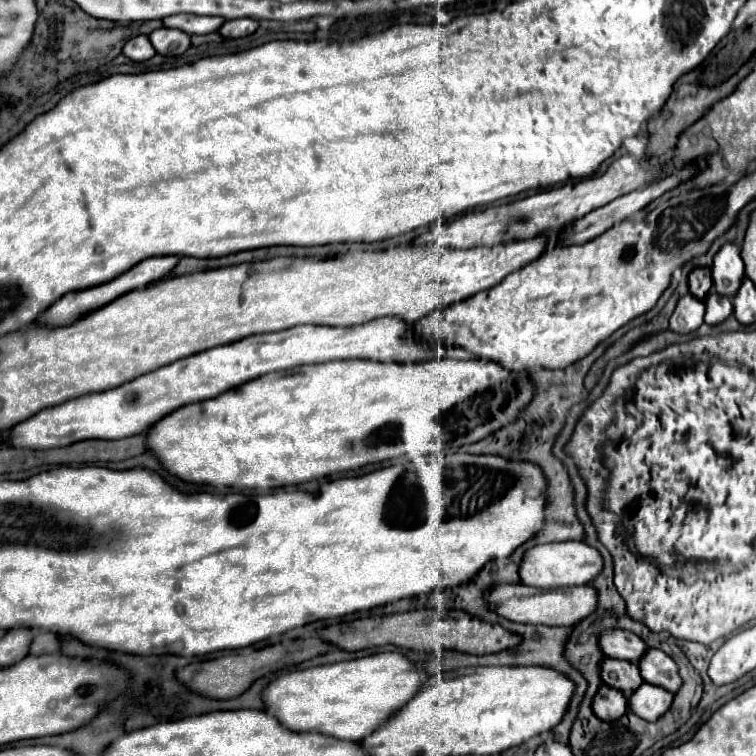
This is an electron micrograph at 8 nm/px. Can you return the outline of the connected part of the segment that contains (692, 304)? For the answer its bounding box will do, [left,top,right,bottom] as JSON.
[670,294,704,334]

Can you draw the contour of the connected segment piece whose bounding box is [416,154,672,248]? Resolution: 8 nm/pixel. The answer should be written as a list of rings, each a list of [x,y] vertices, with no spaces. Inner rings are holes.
[[[622,154],[600,176],[590,176],[590,178],[576,180],[576,182],[566,182],[562,186],[554,186],[550,190],[538,192],[538,194],[528,196],[528,198],[520,198],[520,200],[510,202],[510,204],[488,206],[488,208],[482,208],[482,210],[466,212],[464,216],[458,216],[452,222],[434,224],[428,232],[424,232],[416,238],[416,244],[436,242],[440,246],[450,246],[450,248],[474,248],[474,246],[496,246],[496,244],[508,242],[508,240],[532,238],[538,232],[552,230],[552,228],[562,228],[568,222],[572,222],[572,220],[588,214],[588,212],[612,202],[614,198],[618,198],[626,192],[644,188],[644,184],[650,184],[652,180],[658,180],[662,174],[672,170],[670,160],[672,160],[670,156],[662,156],[662,158],[656,158],[652,162],[646,156],[636,158],[636,156],[630,156],[630,154]]]

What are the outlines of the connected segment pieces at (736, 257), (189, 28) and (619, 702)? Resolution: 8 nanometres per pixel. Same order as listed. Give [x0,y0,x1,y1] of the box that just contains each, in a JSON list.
[[712,244,746,298],[164,14,224,34],[592,686,626,722]]

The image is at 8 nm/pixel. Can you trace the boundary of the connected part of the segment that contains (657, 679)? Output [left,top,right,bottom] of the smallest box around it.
[638,648,684,694]

